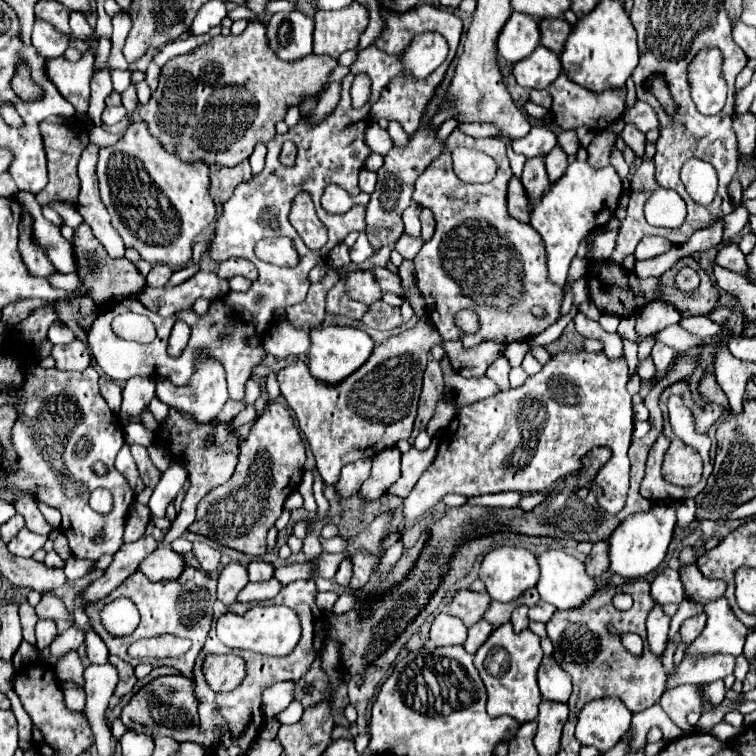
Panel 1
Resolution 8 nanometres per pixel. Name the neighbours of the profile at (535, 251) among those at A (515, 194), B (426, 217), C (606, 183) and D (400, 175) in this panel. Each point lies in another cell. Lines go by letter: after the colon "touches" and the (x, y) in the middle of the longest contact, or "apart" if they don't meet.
A: touches (506, 205)
B: touches (434, 222)
C: touches (544, 257)
D: touches (423, 170)

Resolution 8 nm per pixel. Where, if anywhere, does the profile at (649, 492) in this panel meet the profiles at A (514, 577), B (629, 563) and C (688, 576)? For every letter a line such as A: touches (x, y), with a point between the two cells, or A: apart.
A: apart
B: touches (664, 501)
C: apart

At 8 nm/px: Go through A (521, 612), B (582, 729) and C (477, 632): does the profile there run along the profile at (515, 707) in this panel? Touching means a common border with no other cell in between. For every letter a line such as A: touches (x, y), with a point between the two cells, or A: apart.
A: touches (514, 630)
B: apart
C: touches (484, 641)

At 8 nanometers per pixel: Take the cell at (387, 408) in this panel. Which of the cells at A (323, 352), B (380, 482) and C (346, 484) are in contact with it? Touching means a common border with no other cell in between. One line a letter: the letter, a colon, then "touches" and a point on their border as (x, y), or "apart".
A: touches (344, 378)
B: touches (384, 450)
C: touches (348, 464)

